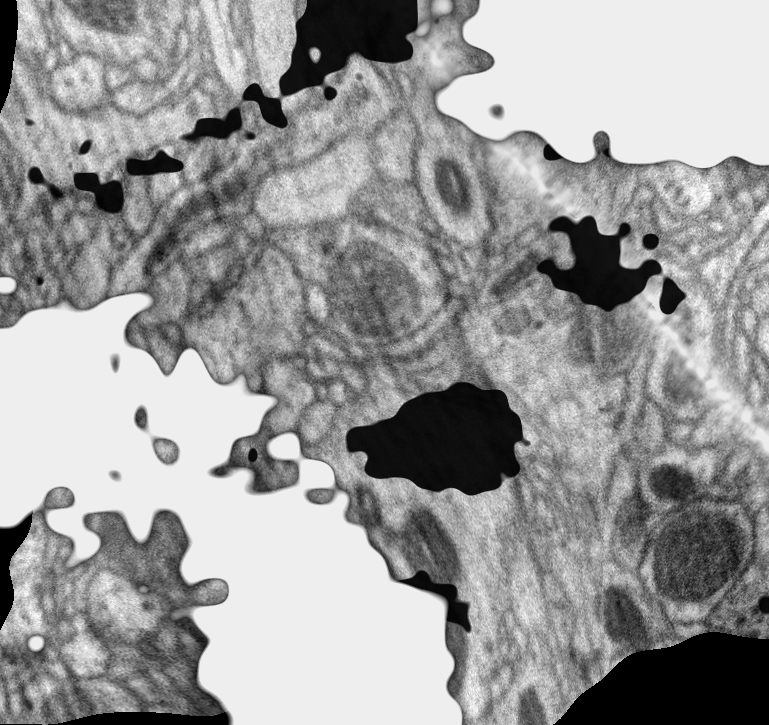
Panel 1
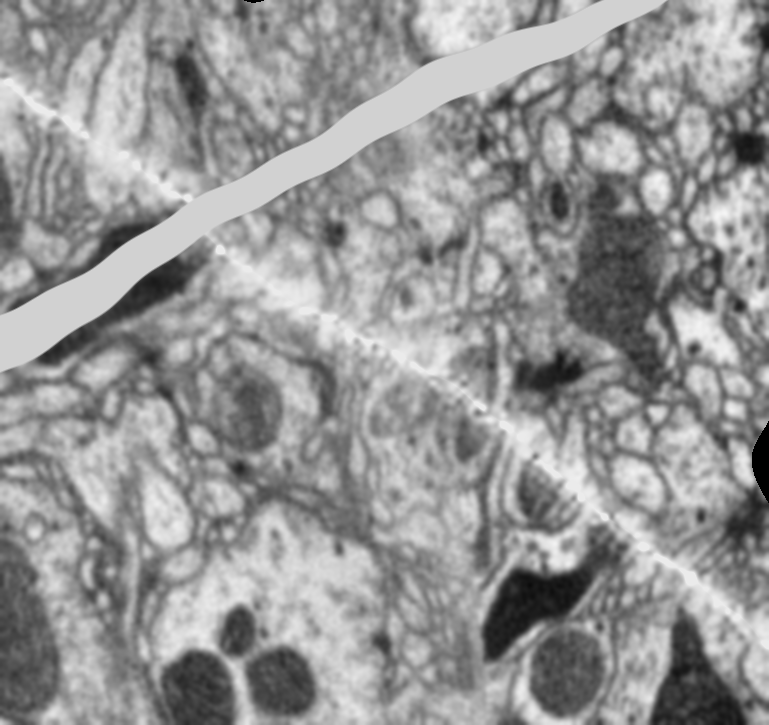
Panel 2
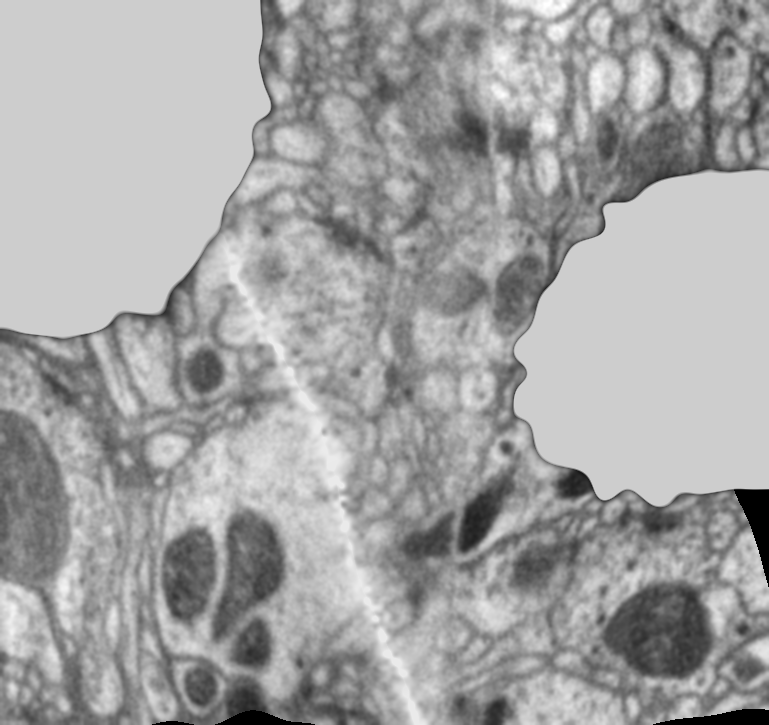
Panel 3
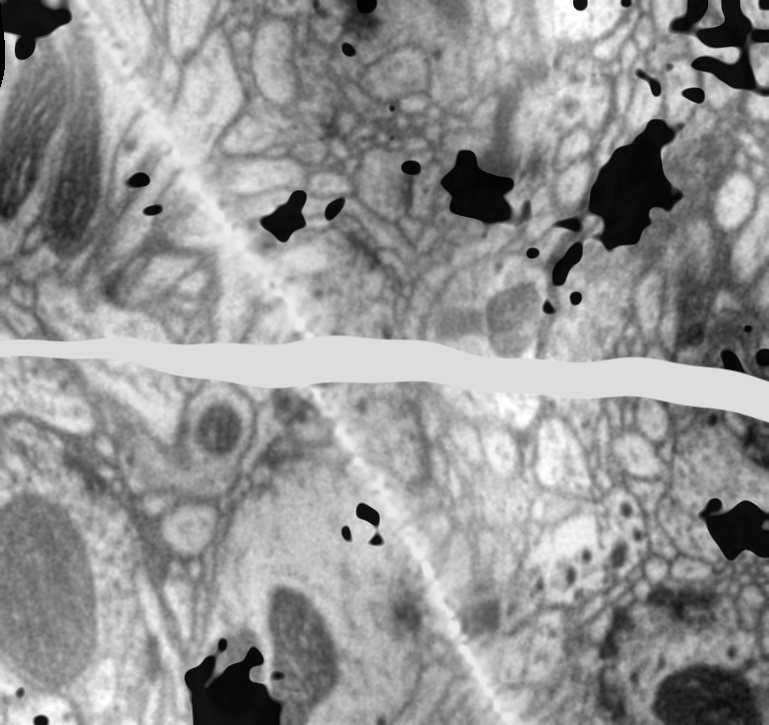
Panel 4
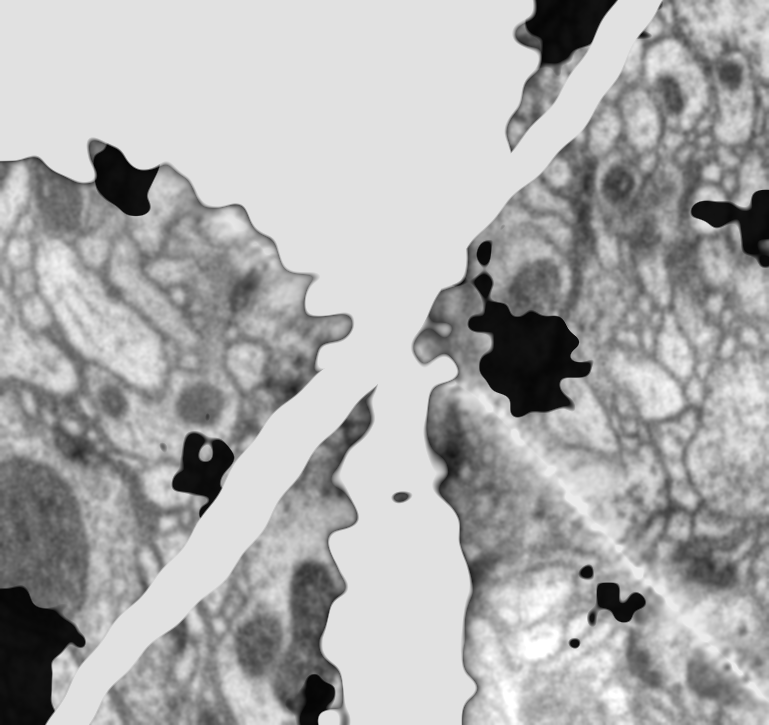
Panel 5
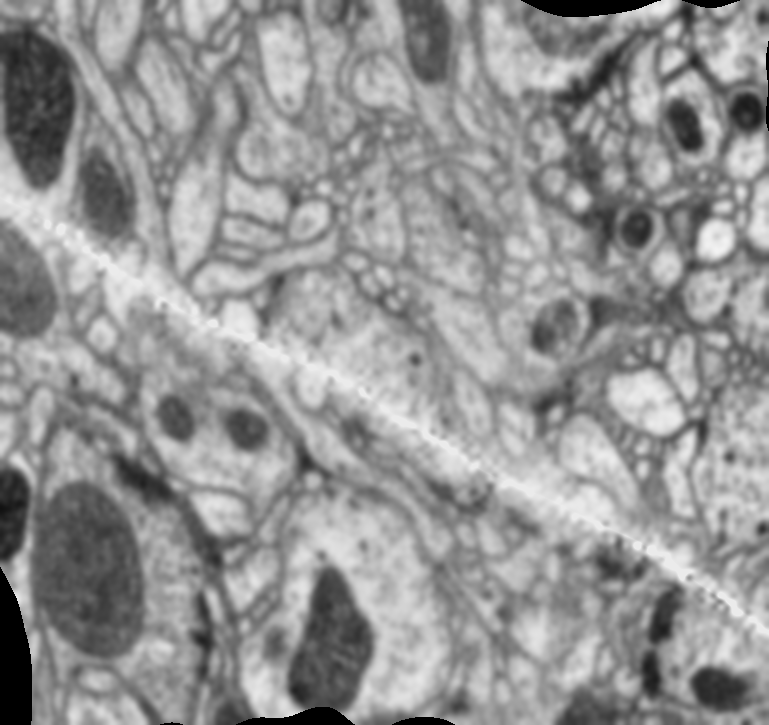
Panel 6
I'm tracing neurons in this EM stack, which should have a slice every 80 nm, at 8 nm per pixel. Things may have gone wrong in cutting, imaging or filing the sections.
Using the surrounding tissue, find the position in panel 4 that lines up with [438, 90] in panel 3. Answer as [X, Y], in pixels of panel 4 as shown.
[489, 131]

